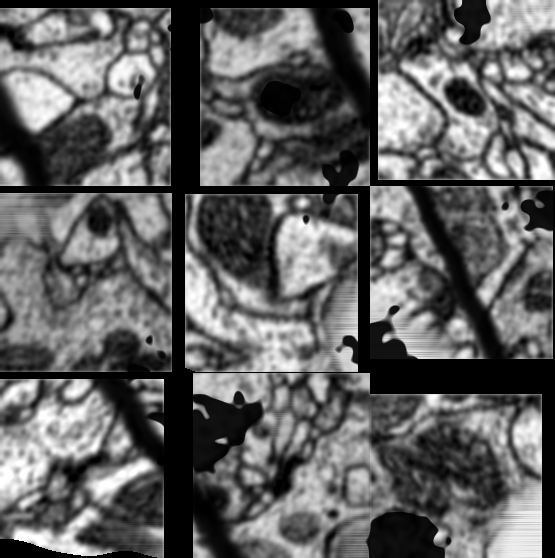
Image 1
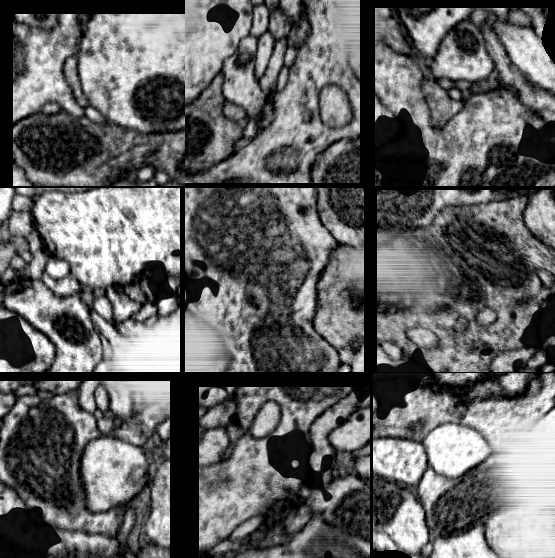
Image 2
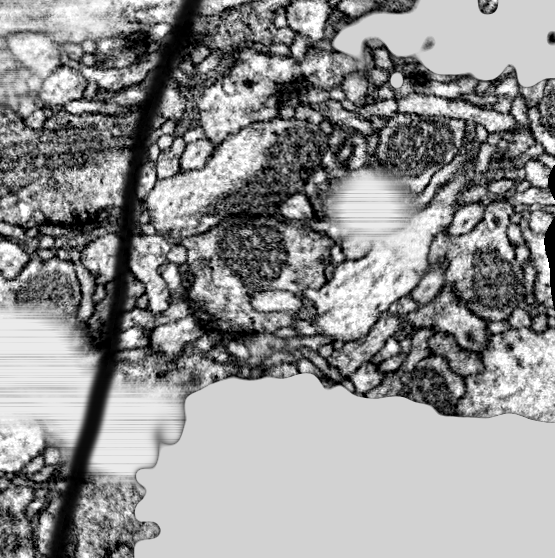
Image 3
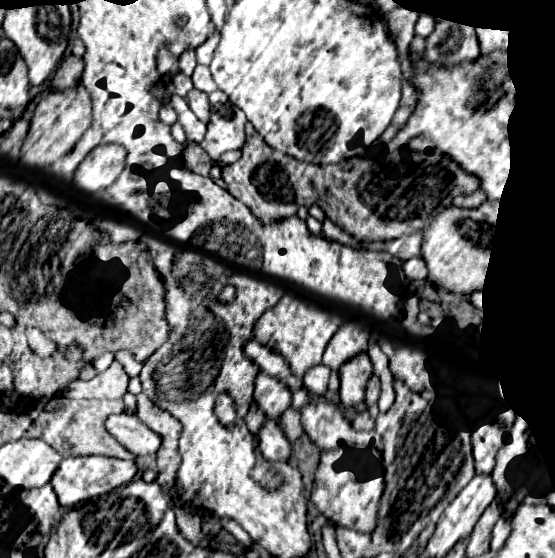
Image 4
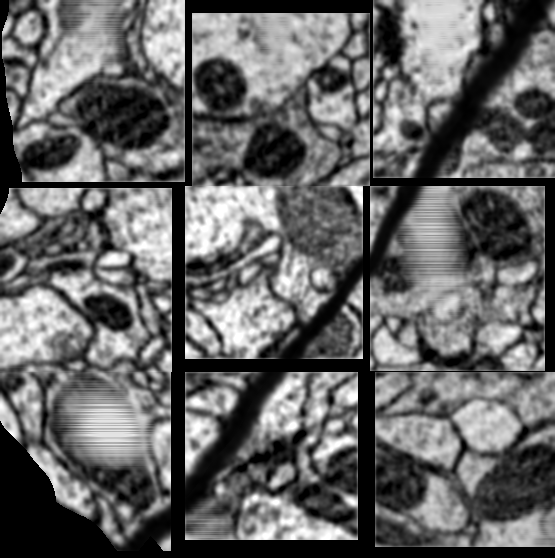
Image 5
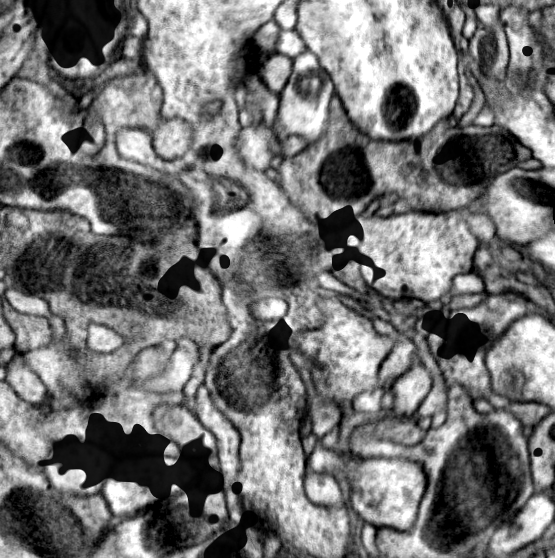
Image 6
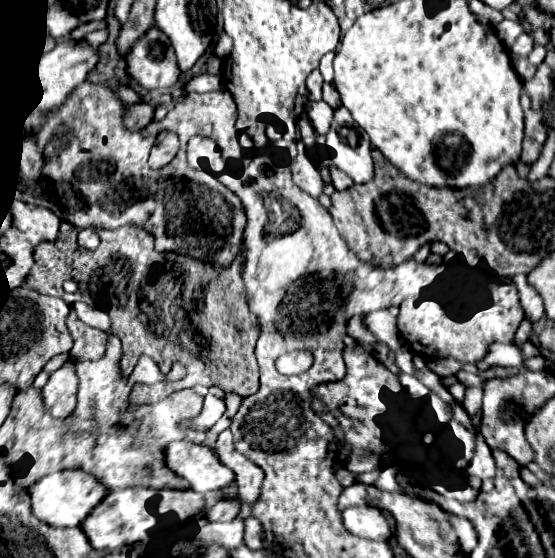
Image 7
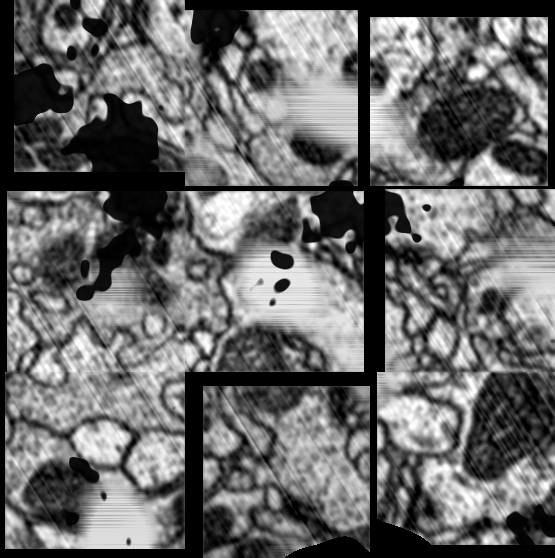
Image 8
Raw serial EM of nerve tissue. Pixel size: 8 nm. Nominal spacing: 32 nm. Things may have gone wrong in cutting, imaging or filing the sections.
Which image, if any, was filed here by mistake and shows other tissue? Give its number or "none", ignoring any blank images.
3

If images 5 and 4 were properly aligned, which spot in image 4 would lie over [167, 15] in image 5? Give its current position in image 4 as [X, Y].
[372, 80]

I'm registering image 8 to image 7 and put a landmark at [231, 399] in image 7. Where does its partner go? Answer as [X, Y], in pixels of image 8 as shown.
[202, 341]

